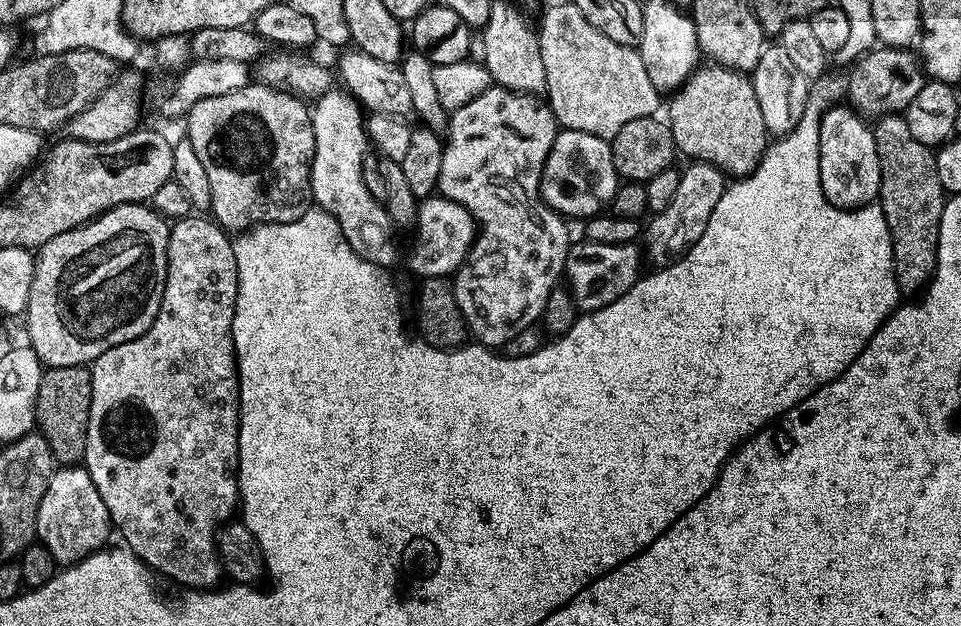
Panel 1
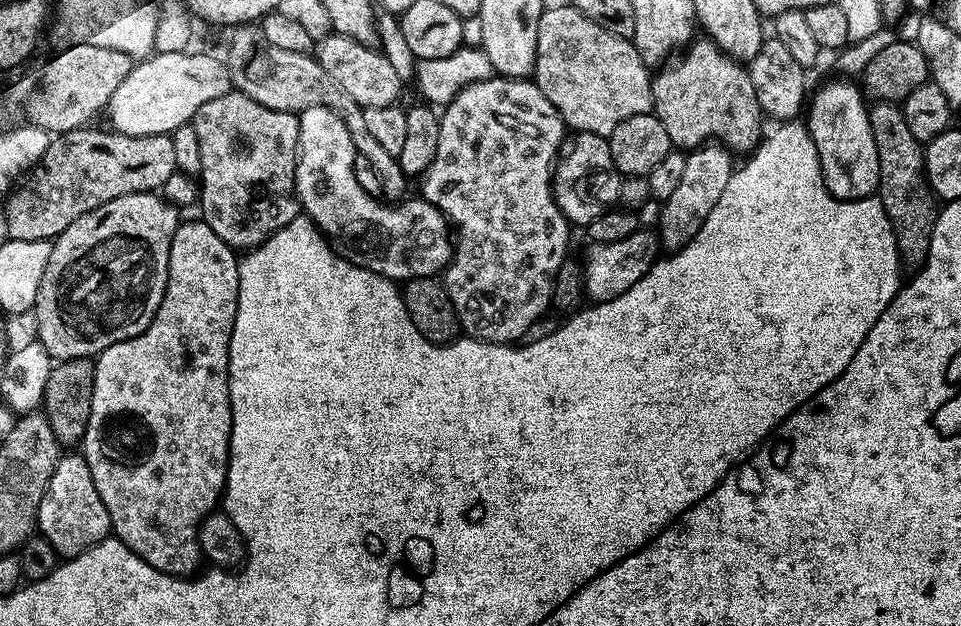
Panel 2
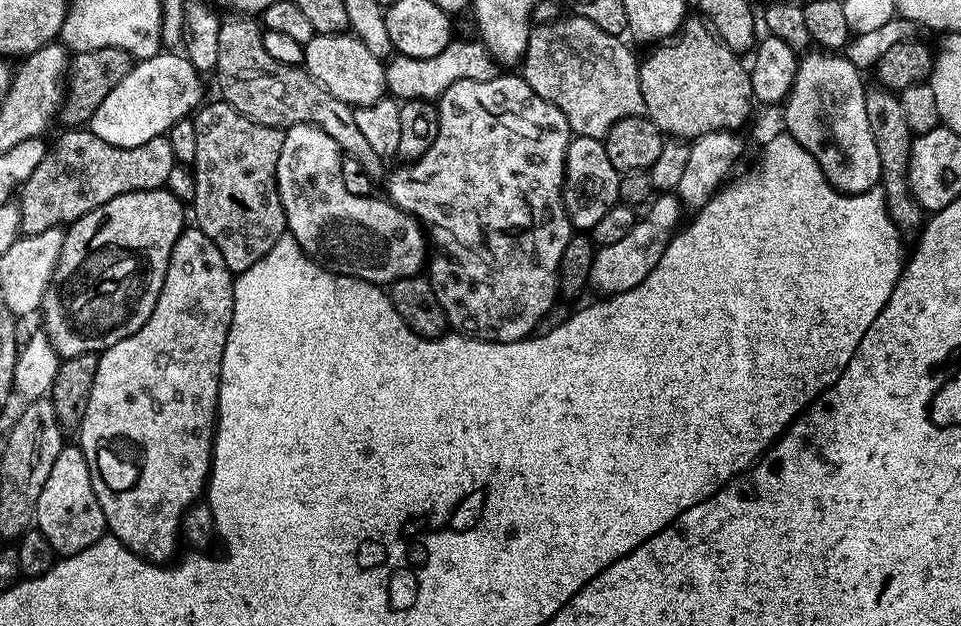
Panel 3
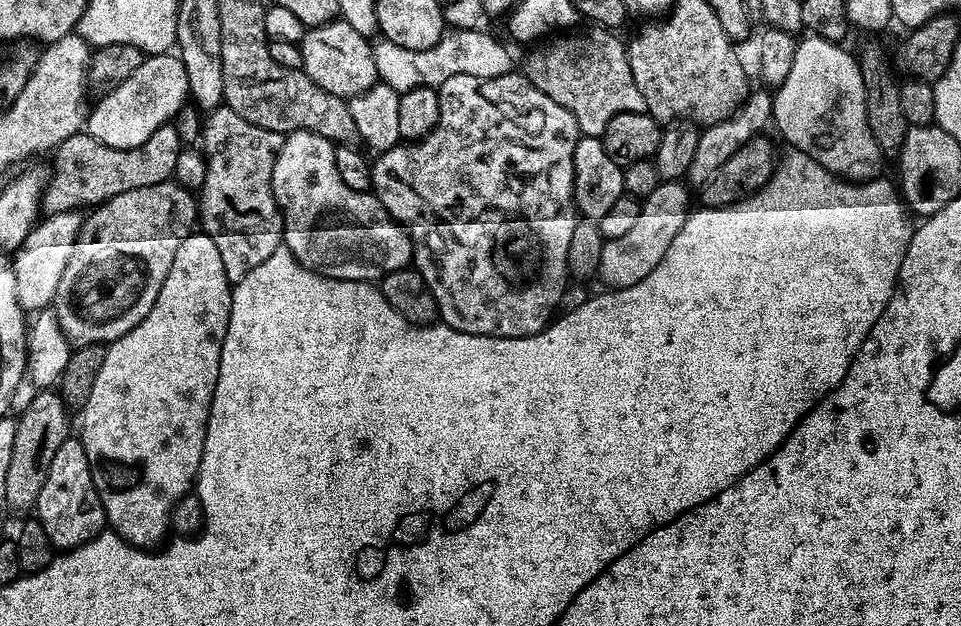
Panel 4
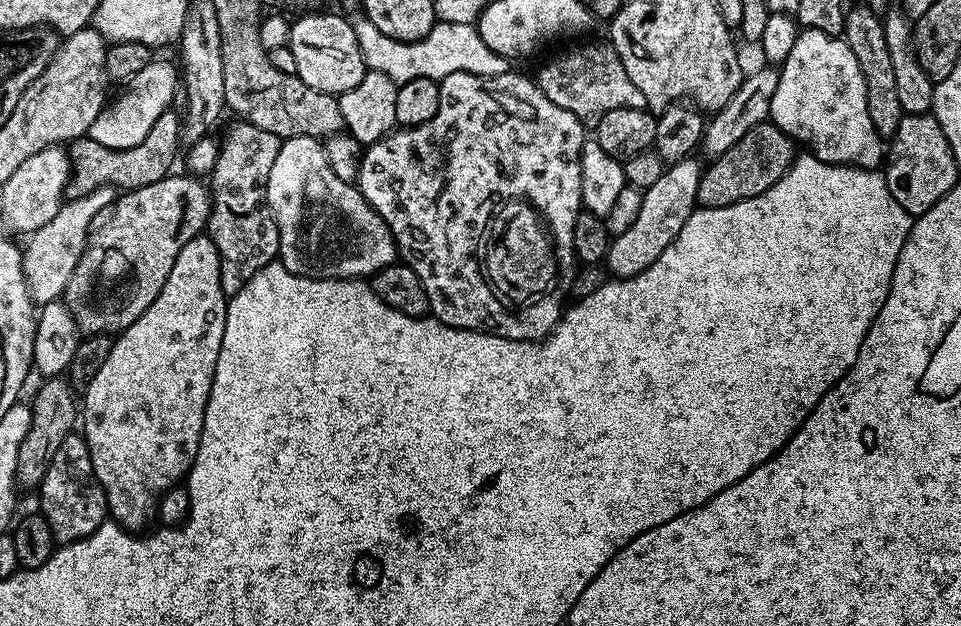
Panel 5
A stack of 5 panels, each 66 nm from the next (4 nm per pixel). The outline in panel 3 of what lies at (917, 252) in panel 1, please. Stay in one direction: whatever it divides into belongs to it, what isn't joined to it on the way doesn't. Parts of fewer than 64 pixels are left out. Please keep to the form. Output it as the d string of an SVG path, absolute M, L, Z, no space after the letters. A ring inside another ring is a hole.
M883 86L869 87L865 91L866 118L869 119L870 132L874 137L874 146L877 147L879 166L881 168L880 187L884 191L884 201L887 210L897 228L903 233L915 233L924 222L924 211L917 202L909 187L908 166L912 131L906 122L901 97L891 89Z

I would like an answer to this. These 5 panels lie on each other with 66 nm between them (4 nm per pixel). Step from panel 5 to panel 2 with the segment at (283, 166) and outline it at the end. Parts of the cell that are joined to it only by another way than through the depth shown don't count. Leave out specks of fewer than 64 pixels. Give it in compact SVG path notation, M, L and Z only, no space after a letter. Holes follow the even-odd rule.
M330 108L326 112L310 112L309 110L306 110L305 112L299 113L299 117L300 133L298 134L298 146L296 147L296 199L299 207L302 209L303 215L320 229L321 233L330 241L333 249L335 249L339 255L343 256L345 260L350 261L351 264L356 264L359 268L370 270L374 274L384 276L387 280L393 282L404 282L411 277L435 277L437 273L447 268L448 261L451 260L454 251L454 236L450 231L448 219L444 216L437 215L435 217L436 229L432 232L431 226L416 213L416 208L412 204L406 204L407 202L404 202L399 206L389 206L387 203L383 203L381 208L376 208L376 205L378 205L380 200L377 200L376 203L372 204L372 201L377 197L372 196L371 194L364 196L366 190L359 185L358 178L355 176L354 166L357 157L355 144L351 140L350 130L347 129L344 121L340 119L339 115Z

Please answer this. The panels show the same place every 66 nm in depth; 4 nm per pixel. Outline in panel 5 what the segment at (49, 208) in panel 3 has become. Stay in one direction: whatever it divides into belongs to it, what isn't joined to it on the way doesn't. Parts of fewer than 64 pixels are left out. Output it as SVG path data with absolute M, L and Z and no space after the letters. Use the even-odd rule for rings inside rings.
M169 110L154 122L149 136L130 149L108 149L89 138L71 141L70 159L73 174L68 179L67 195L77 200L83 196L89 196L99 188L115 186L120 190L131 190L150 186L150 182L158 182L173 171L172 163L175 160L177 163L178 153L182 148L181 129L181 117L175 111ZM176 151L178 151L177 156Z

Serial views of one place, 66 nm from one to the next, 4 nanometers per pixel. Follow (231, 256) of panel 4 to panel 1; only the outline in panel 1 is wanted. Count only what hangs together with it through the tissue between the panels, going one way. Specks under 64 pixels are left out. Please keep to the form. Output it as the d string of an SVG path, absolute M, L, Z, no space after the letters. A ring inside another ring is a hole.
M249 82L242 89L234 89L233 92L220 96L214 100L211 105L212 121L209 122L208 128L212 132L200 132L197 136L191 137L194 151L198 154L199 161L202 162L203 169L210 182L210 190L212 191L211 215L215 217L221 228L225 230L233 230L239 224L244 224L247 220L256 220L252 222L263 222L266 224L288 224L291 220L296 220L299 216L303 216L310 208L310 193L312 191L312 159L316 153L316 139L314 138L314 130L312 129L312 112L309 105L305 103L297 95L287 90L279 90L275 92L275 87L269 86L264 82Z

